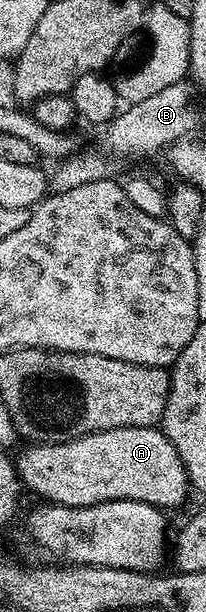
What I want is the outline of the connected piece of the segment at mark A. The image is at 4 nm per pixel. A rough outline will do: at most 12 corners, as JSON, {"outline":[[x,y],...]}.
{"outline":[[158,426],[24,446],[19,481],[61,507],[187,499]]}

